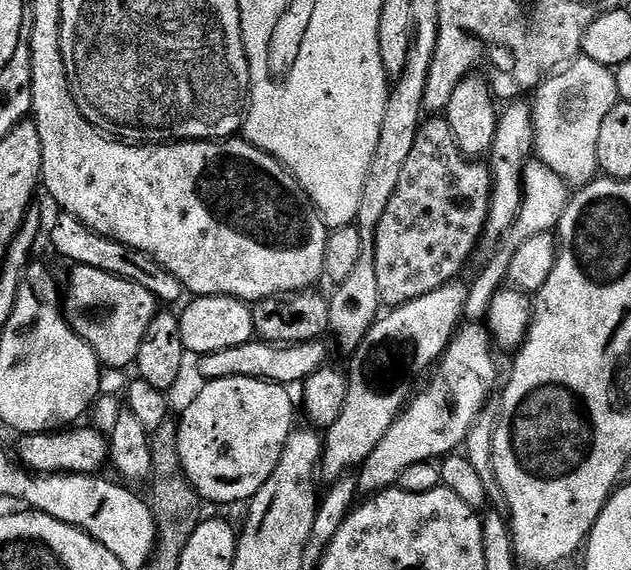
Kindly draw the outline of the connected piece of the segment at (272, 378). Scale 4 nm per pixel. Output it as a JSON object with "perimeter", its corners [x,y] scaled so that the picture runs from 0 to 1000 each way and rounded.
{"perimeter":[[[398,596],[374,611],[349,618],[312,623],[314,656],[326,670],[341,670],[350,663],[409,663],[415,670],[431,670],[455,681],[483,670],[494,653],[501,653],[518,637],[513,600],[479,600],[474,607],[436,607],[414,596]]]}

